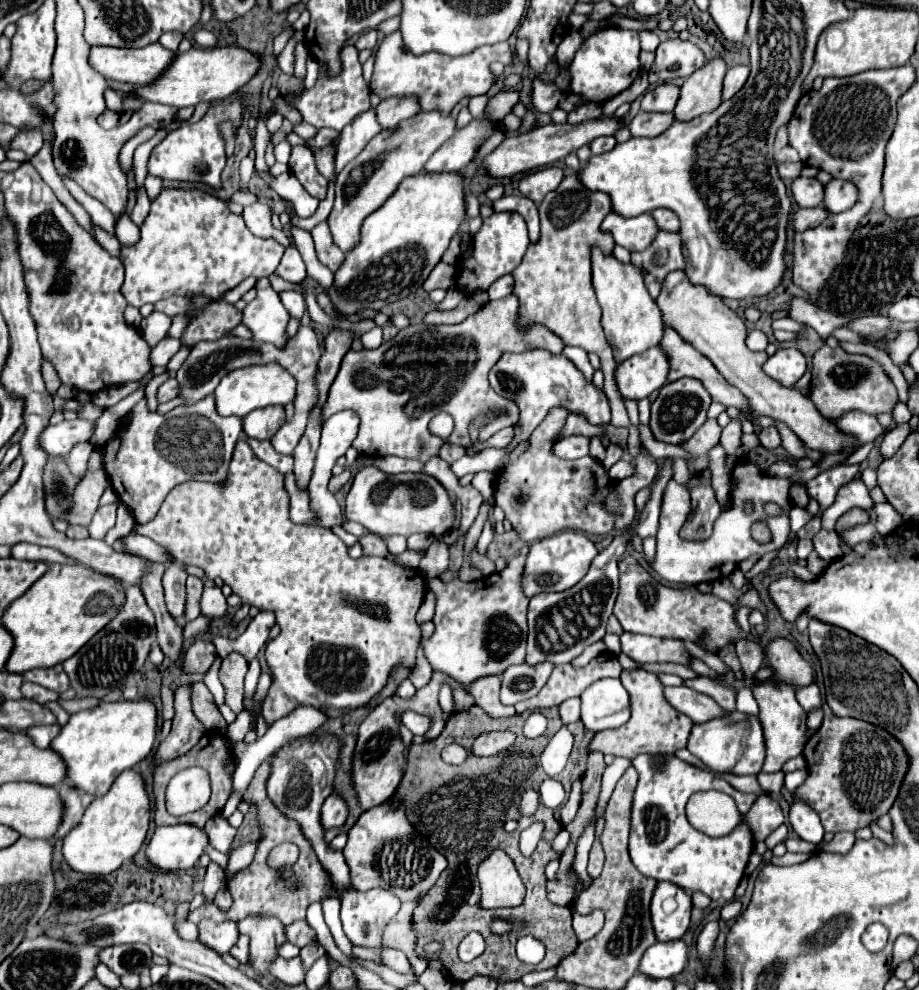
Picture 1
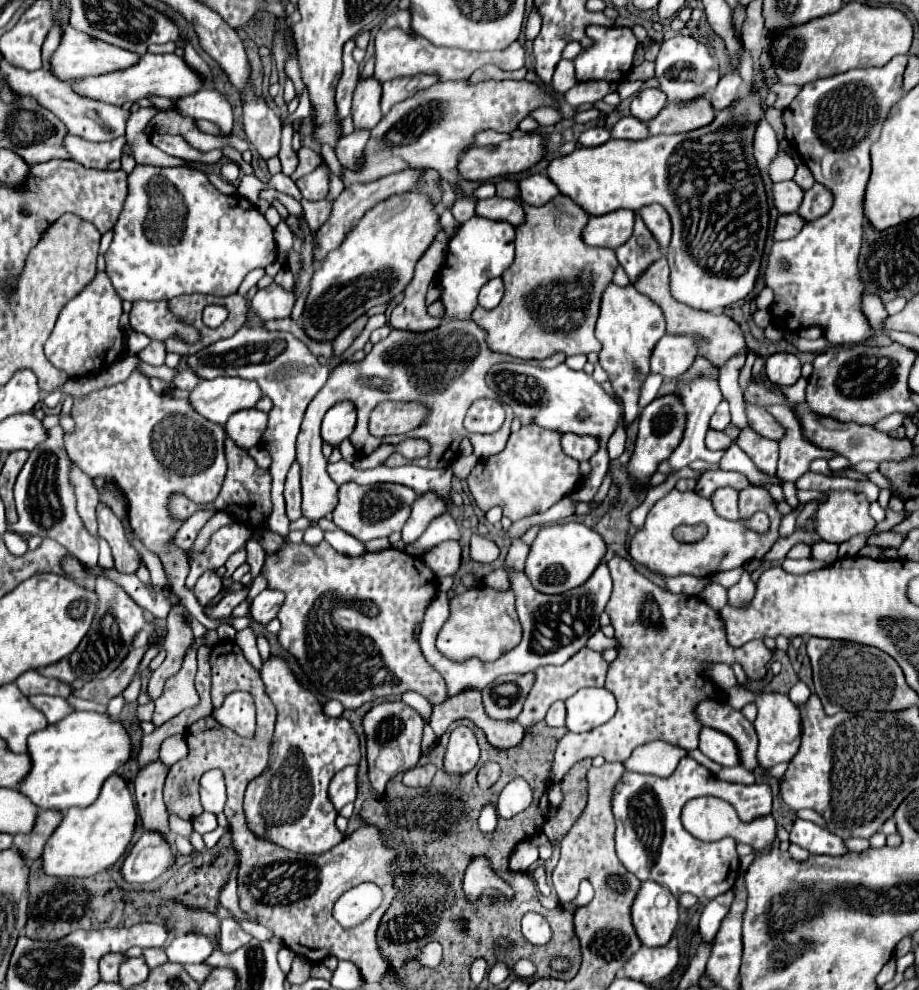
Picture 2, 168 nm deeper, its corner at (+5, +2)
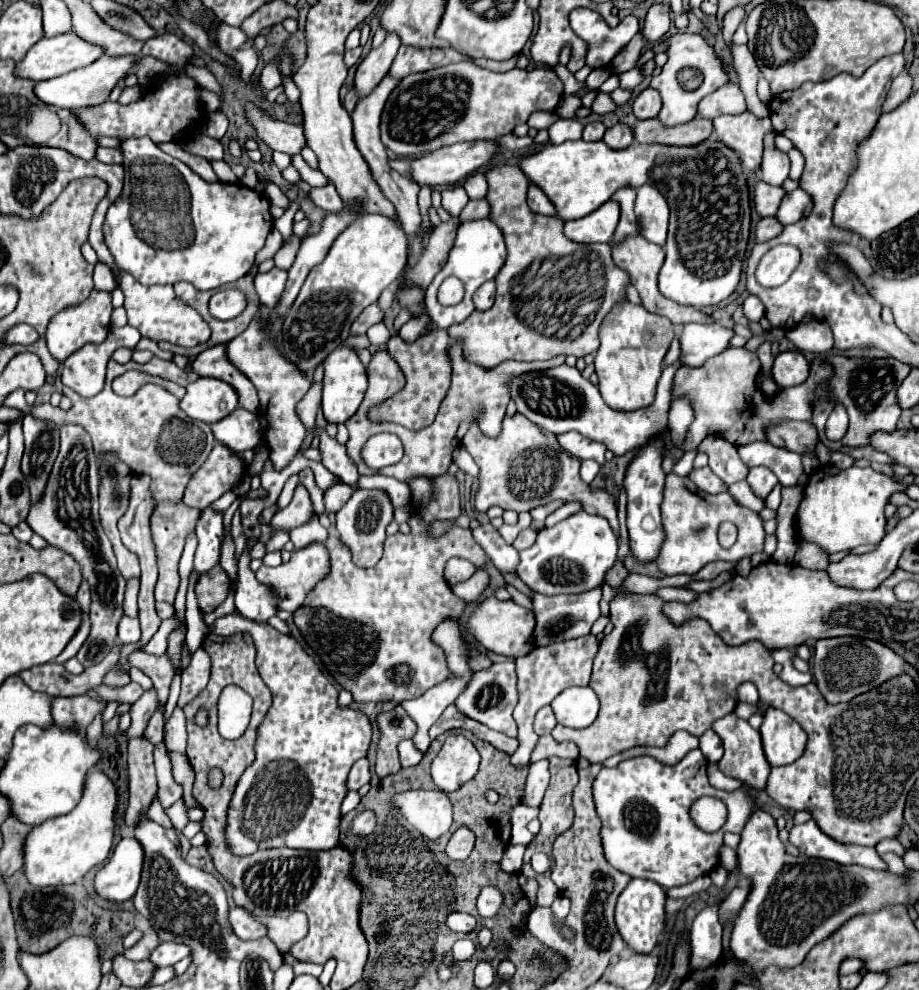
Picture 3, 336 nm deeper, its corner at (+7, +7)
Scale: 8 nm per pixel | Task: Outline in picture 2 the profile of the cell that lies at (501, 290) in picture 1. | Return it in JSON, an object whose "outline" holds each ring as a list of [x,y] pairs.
{"outline":[[[493,278],[491,282],[487,282],[479,294],[479,304],[487,310],[495,308],[503,298],[503,280],[501,278]]]}

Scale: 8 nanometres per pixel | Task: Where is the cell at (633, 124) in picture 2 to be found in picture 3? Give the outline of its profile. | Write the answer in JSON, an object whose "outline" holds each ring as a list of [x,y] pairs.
{"outline":[[[615,125],[607,129],[603,141],[609,149],[627,149],[633,143],[633,131],[627,125]]]}

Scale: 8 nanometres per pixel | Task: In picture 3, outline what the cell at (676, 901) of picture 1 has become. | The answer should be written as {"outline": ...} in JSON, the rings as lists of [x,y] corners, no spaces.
{"outline":[[[631,879],[631,883],[623,889],[615,905],[615,925],[629,949],[635,953],[651,953],[657,945],[657,937],[665,927],[665,889],[661,889],[655,881]]]}

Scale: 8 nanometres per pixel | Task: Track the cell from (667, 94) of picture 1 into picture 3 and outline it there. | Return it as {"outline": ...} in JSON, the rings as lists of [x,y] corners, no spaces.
{"outline":[[[645,89],[633,99],[633,111],[637,119],[653,119],[661,111],[661,95],[655,89]]]}

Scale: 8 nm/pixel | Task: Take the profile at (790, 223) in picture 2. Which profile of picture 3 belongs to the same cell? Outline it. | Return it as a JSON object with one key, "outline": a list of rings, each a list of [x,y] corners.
{"outline":[[[765,217],[765,219],[761,219],[759,223],[757,223],[757,227],[755,227],[755,241],[757,243],[765,243],[765,241],[769,241],[769,239],[773,239],[777,233],[781,233],[781,223],[779,221],[775,221],[773,217]]]}

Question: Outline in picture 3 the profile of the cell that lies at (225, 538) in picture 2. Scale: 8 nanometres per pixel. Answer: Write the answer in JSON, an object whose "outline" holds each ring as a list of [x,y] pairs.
{"outline":[[[161,501],[153,515],[151,515],[151,537],[155,543],[155,553],[157,553],[157,567],[159,567],[159,579],[155,585],[155,599],[157,601],[167,601],[173,603],[177,589],[179,589],[179,559],[183,553],[183,545],[185,545],[185,537],[195,529],[197,525],[197,517],[199,517],[199,509],[191,509],[187,507],[183,501],[173,503],[173,501]]]}

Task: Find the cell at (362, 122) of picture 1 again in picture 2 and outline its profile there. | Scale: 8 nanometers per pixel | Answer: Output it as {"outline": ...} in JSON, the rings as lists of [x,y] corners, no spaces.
{"outline":[[[373,78],[359,80],[351,106],[355,130],[371,130],[381,120],[379,98],[381,98],[381,84],[377,84]]]}

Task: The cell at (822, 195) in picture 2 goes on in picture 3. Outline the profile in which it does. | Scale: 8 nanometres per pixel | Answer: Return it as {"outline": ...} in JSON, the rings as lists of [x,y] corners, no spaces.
{"outline":[[[795,189],[791,193],[787,193],[781,203],[779,203],[779,211],[775,215],[775,219],[781,225],[789,225],[789,223],[797,223],[801,217],[807,217],[813,209],[813,203],[809,201],[807,193],[803,189]]]}

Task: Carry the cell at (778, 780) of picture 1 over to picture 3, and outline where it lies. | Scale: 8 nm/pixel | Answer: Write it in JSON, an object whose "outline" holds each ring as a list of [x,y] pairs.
{"outline":[[[709,763],[707,773],[709,773],[709,781],[711,781],[711,785],[713,785],[715,789],[735,791],[735,789],[739,789],[739,787],[741,787],[741,783],[739,783],[739,781],[725,777],[725,775],[723,775],[723,773],[717,769],[717,765],[713,765],[713,763]]]}

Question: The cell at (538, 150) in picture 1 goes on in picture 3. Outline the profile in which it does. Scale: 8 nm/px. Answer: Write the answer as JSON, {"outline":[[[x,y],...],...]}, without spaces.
{"outline":[[[473,141],[473,143],[457,143],[457,145],[449,145],[449,147],[441,147],[441,149],[423,153],[421,157],[417,157],[409,163],[411,181],[415,181],[417,185],[431,185],[431,187],[455,185],[455,183],[463,181],[467,175],[471,175],[473,171],[477,171],[481,165],[491,161],[495,149],[497,149],[495,141]]]}

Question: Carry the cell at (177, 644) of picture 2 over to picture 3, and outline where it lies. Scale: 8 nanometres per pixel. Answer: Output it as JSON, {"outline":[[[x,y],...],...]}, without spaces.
{"outline":[[[145,691],[141,695],[139,701],[135,701],[133,705],[133,717],[131,717],[131,725],[127,731],[123,731],[123,735],[127,735],[129,739],[131,737],[143,737],[143,731],[149,723],[149,717],[155,713],[155,707],[157,707],[157,695],[155,691]]]}

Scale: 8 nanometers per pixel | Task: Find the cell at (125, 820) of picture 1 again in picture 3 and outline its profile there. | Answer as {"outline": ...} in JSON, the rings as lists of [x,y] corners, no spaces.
{"outline":[[[99,769],[89,771],[77,807],[67,815],[55,817],[53,821],[45,821],[45,825],[33,827],[27,833],[23,841],[23,869],[27,881],[33,887],[71,885],[81,881],[89,869],[101,865],[107,859],[113,843],[115,805],[117,791],[111,779]]]}

